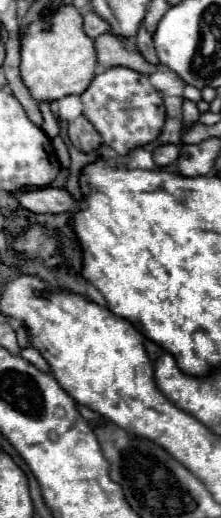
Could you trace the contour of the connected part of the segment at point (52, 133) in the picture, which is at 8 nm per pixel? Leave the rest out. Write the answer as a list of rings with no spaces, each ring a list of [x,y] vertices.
[[[41,102],[41,104],[39,104],[39,110],[41,110],[43,118],[45,118],[45,122],[43,122],[43,132],[45,132],[49,138],[55,138],[55,136],[59,134],[59,130],[57,130],[57,120],[55,120],[53,112],[49,110],[49,104],[47,104],[47,102]]]

